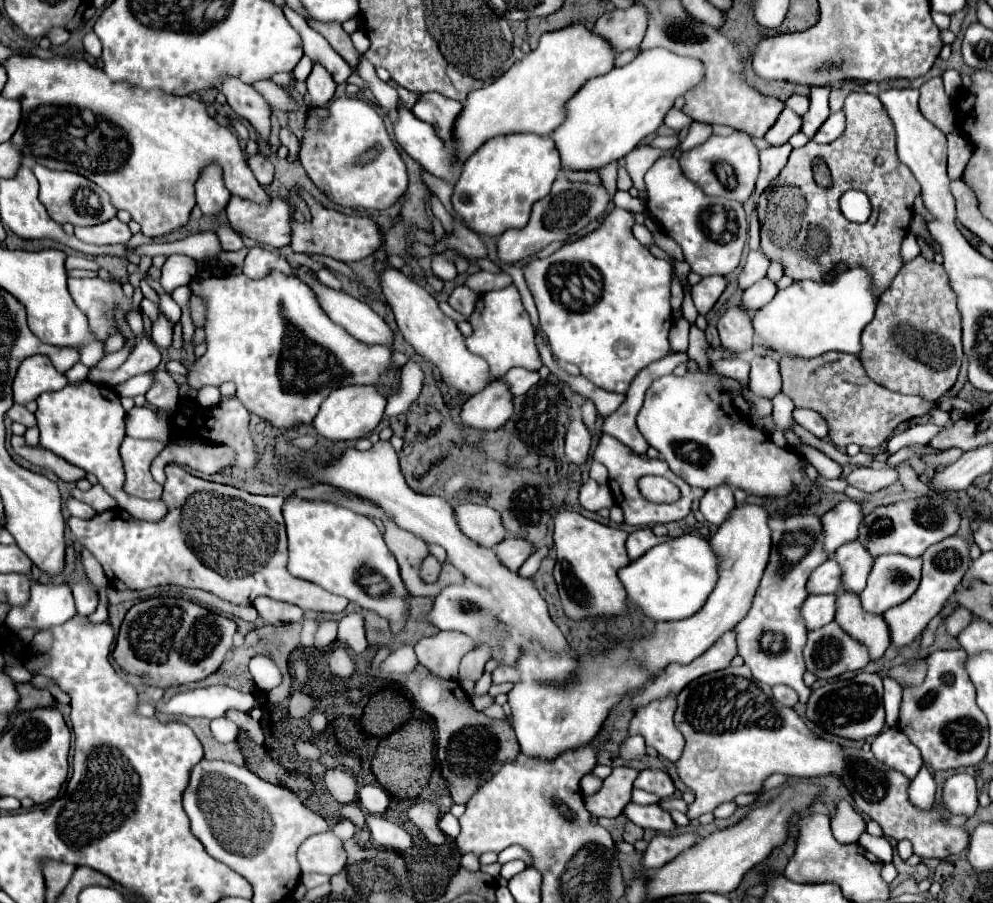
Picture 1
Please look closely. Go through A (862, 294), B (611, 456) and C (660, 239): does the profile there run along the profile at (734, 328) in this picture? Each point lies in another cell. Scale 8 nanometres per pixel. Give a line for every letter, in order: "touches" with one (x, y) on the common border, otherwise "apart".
A: touches (753, 328)
B: apart
C: apart

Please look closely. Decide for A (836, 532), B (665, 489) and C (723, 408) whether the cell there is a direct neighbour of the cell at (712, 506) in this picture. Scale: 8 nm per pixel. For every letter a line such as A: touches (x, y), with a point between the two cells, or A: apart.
A: apart
B: apart
C: touches (719, 485)

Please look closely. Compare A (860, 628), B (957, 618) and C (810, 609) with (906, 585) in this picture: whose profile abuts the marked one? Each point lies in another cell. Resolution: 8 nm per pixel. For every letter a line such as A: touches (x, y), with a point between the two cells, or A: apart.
A: touches (865, 609)
B: apart
C: apart

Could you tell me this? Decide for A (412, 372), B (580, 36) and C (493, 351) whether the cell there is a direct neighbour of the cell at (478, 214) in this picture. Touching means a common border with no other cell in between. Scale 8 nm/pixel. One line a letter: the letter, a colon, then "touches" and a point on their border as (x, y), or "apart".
A: apart
B: touches (507, 133)
C: apart

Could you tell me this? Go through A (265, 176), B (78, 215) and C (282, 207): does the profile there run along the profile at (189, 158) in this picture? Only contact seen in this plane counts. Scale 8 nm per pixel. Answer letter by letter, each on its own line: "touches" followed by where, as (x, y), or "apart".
A: touches (252, 172)
B: touches (84, 177)
C: touches (252, 201)

